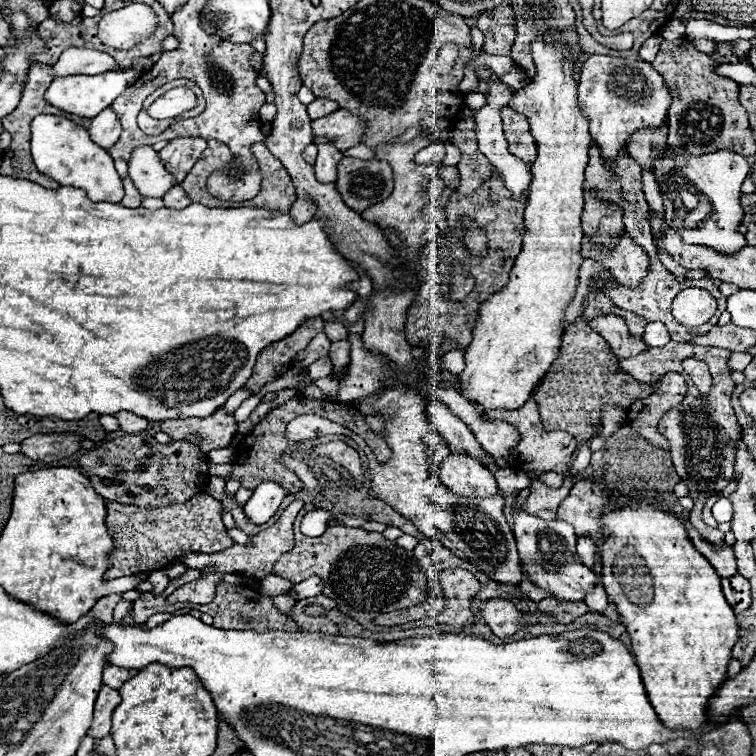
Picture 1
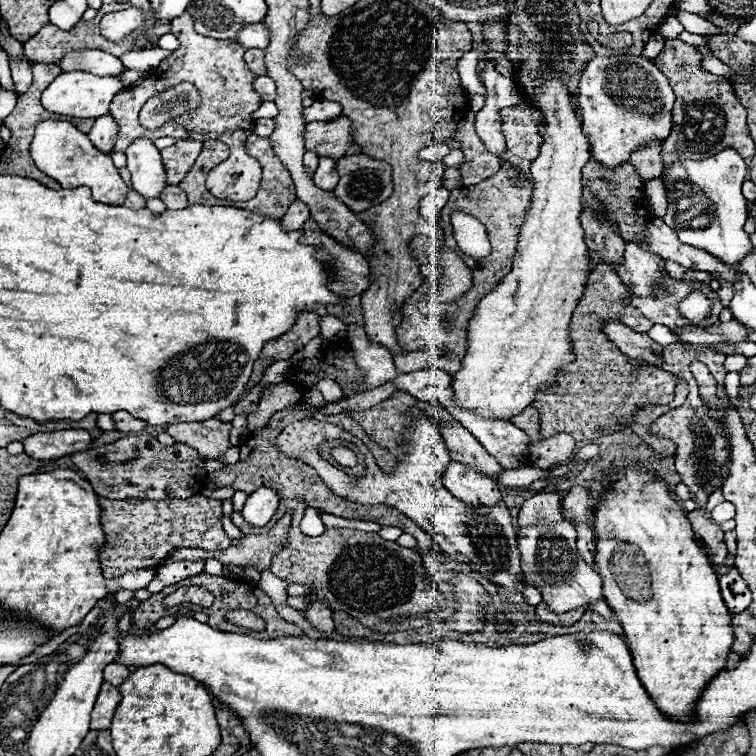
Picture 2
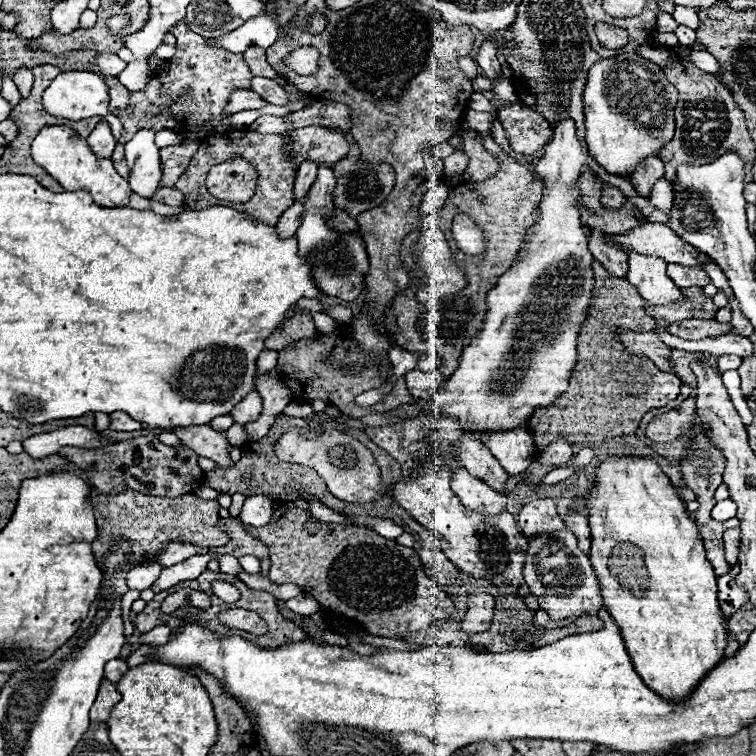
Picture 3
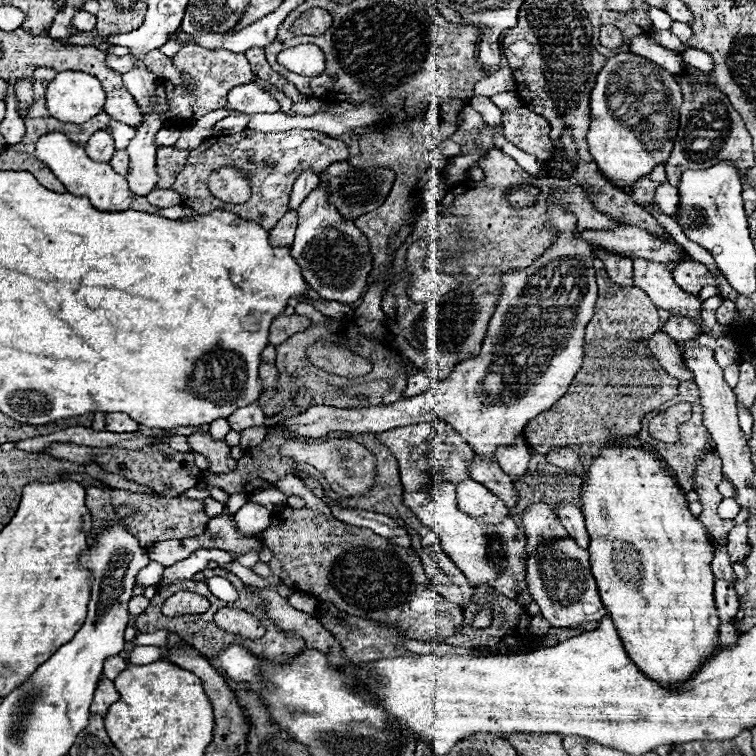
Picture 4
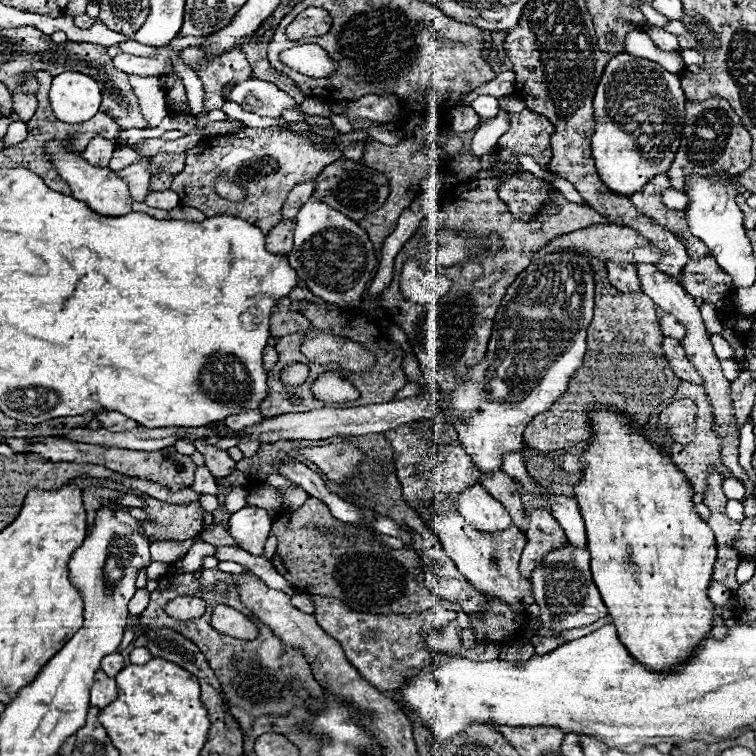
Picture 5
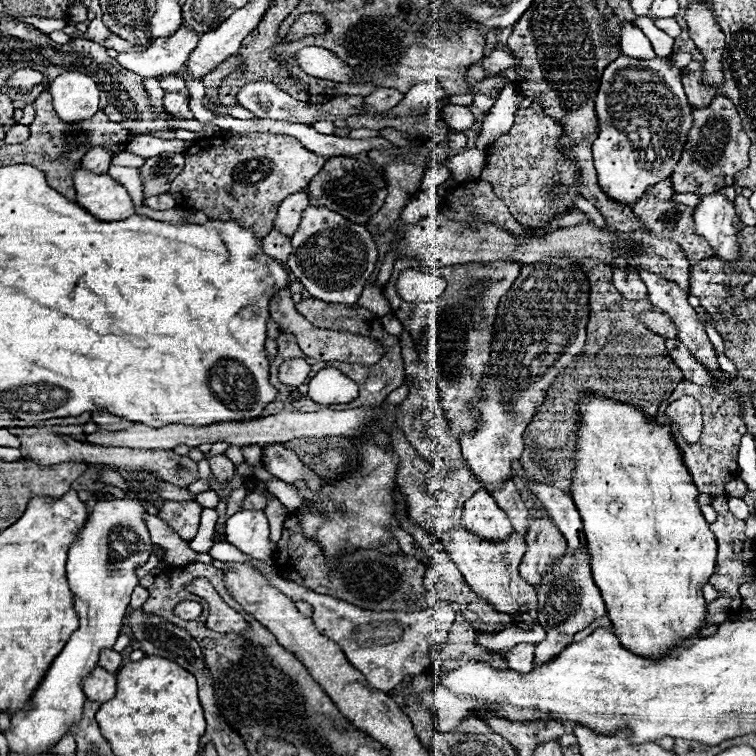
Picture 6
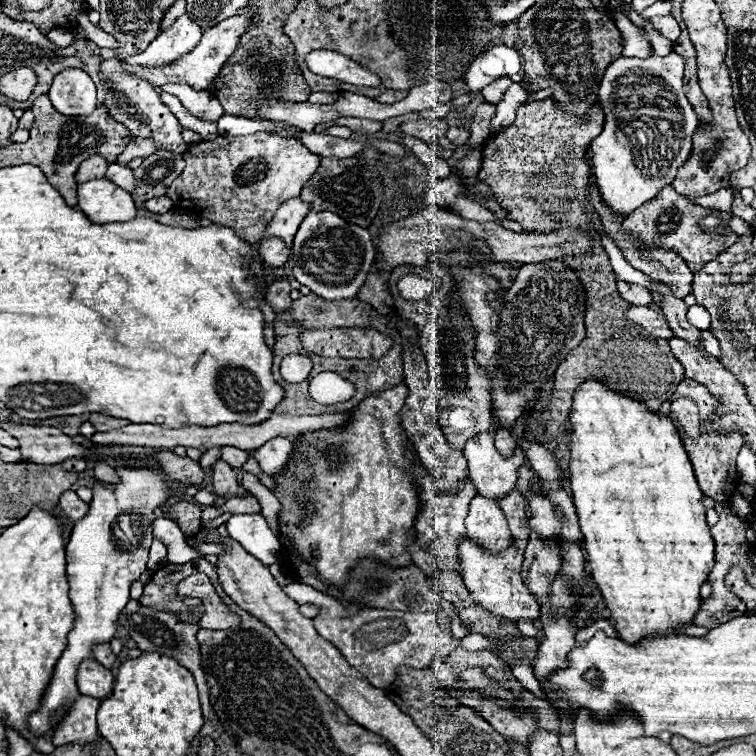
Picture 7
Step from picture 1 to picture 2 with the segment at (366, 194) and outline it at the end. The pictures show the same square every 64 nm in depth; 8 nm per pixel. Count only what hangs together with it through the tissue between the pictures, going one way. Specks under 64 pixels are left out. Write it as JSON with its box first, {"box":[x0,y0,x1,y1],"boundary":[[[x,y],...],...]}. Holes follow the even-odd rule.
{"box":[334,154,392,212],"boundary":[[[364,154],[344,156],[338,160],[336,170],[340,182],[334,194],[352,212],[378,206],[392,194],[392,166],[382,160],[372,160]]]}

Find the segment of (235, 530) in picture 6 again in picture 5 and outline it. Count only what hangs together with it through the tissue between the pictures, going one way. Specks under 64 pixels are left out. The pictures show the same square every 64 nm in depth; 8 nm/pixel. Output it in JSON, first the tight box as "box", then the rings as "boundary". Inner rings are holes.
{"box":[228,506,272,556],"boundary":[[[244,506],[242,510],[234,512],[228,520],[228,532],[238,542],[242,550],[254,556],[264,554],[264,544],[270,534],[272,520],[266,510],[256,506]]]}

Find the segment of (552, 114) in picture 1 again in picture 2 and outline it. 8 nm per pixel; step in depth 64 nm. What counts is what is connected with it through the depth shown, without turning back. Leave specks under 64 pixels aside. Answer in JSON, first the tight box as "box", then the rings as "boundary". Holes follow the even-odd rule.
{"box":[452,80,592,422],"boundary":[[[546,80],[546,84],[534,90],[534,94],[536,102],[532,104],[524,100],[524,104],[542,112],[544,142],[540,146],[540,156],[532,162],[530,168],[534,178],[532,206],[526,214],[526,222],[520,228],[520,240],[512,262],[512,270],[478,304],[476,316],[470,322],[468,346],[466,356],[462,360],[462,368],[452,376],[456,406],[472,410],[480,418],[504,420],[504,422],[508,422],[510,416],[524,412],[524,408],[528,408],[536,400],[536,394],[552,388],[556,384],[560,370],[566,364],[574,362],[574,354],[570,352],[570,320],[576,306],[580,304],[580,298],[584,296],[590,276],[588,264],[592,262],[580,226],[582,168],[590,160],[588,136],[582,130],[582,122],[574,114],[570,94],[560,80]]]}

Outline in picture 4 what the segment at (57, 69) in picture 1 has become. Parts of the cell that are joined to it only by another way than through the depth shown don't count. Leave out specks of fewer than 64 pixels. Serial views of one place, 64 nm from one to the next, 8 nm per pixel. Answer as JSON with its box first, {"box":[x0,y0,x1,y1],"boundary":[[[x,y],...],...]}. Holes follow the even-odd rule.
{"box":[106,54,136,74],"boundary":[[[108,54],[106,64],[108,64],[112,70],[124,74],[124,72],[136,68],[136,58],[134,58],[132,54],[128,54],[128,56],[114,56],[114,54]]]}

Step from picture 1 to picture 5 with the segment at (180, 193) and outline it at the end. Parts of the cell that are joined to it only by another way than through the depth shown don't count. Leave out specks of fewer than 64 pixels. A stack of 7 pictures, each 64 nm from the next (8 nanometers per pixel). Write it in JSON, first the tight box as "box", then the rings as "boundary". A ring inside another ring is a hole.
{"box":[144,190,178,210],"boundary":[[[164,190],[164,192],[150,192],[144,200],[148,206],[154,208],[164,208],[164,210],[172,210],[178,206],[178,196],[172,190]]]}

